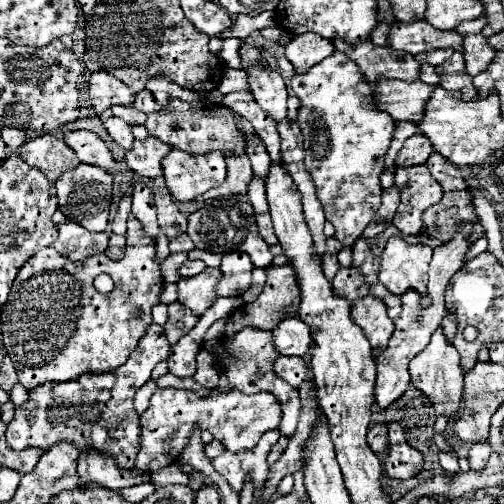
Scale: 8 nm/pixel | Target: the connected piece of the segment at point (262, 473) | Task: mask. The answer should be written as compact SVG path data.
M279 430L265 432L253 450L225 452L213 460L213 466L219 474L223 474L223 478L231 484L233 492L237 494L243 490L247 480L251 480L255 488L263 488L269 472L267 454L279 436L281 436Z

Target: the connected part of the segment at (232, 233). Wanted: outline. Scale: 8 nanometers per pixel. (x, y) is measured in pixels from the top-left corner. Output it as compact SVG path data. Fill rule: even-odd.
M237 196L235 200L229 198L229 202L217 202L217 206L203 206L197 212L189 216L189 228L187 228L189 238L193 240L195 248L207 250L207 252L231 252L231 250L241 250L251 256L251 262L259 268L267 268L273 260L265 240L259 236L255 218L253 218L253 208L247 196Z

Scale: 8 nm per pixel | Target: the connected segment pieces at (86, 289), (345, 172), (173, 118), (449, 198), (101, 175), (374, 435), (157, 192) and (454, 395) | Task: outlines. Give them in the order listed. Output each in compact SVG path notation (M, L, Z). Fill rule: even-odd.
M133 216L127 220L127 248L125 256L121 260L111 260L105 254L91 256L83 262L71 262L55 252L53 246L47 246L39 250L35 256L31 256L23 268L19 270L13 288L9 292L7 304L3 304L3 316L1 316L1 326L3 326L3 346L7 348L7 354L13 358L19 384L23 384L27 390L33 390L39 384L45 382L67 382L67 380L77 380L83 374L93 374L93 372L113 372L117 370L129 354L137 348L139 340L143 338L143 332L151 324L151 308L159 304L159 294L163 290L163 276L161 268L155 260L155 242L149 238L141 222ZM107 272L115 288L109 294L99 294L93 286L93 280L97 274ZM133 306L141 306L143 318L133 318Z
M333 52L327 60L311 66L305 74L295 74L289 80L291 90L301 100L297 112L297 124L303 132L305 146L305 166L317 186L317 198L325 208L325 218L335 226L337 240L343 246L351 246L365 230L365 226L375 216L381 206L381 184L379 176L383 172L383 156L391 144L395 132L395 120L379 108L371 108L371 84L361 76L359 66L345 58L343 52Z
M143 90L136 95L133 106L143 110L148 118L145 128L149 130L151 136L159 138L161 142L167 142L175 148L181 148L191 154L203 154L203 152L223 152L227 154L245 154L247 148L247 136L237 128L237 122L241 120L239 114L225 106L205 106L205 108L187 108L185 102L171 102L169 108L163 108L154 101L153 94L148 90Z
M433 152L433 154L429 156L429 160L425 162L425 166L427 166L427 170L431 172L431 176L433 176L435 180L437 180L437 172L449 174L449 176L447 176L447 178L443 176L443 180L439 180L441 186L443 186L443 198L439 200L439 204L435 204L435 206L427 208L427 212L423 212L423 228L421 228L421 232L423 232L425 236L431 236L431 238L449 240L449 238L453 236L453 232L455 232L455 228L457 228L459 222L471 220L471 222L475 222L475 232L477 232L477 234L471 236L471 240L473 240L473 242L479 240L479 236L483 234L483 228L481 228L481 224L479 224L479 220L477 220L477 214L475 214L475 210L473 210L473 204L471 204L471 196L469 196L469 192L467 192L467 188L465 188L465 182L463 182L463 178L461 178L459 170L457 170L447 158L439 156L437 152Z
M79 164L75 170L63 174L57 182L57 198L59 198L59 210L73 222L85 226L91 232L103 232L107 228L107 216L109 216L109 204L111 204L111 186L113 178L107 170L91 166L91 164Z
M373 424L367 432L367 442L371 450L379 456L385 456L389 448L389 436L387 436L387 424Z
M163 178L153 180L153 196L155 196L155 206L157 206L159 228L165 232L169 240L173 240L175 236L181 234L179 228L187 228L187 218L175 206Z
M439 326L433 336L431 342L427 344L427 348L423 352L419 352L411 364L411 382L415 388L419 388L423 394L429 396L429 400L435 406L437 414L447 414L449 418L455 418L461 406L461 394L463 394L463 370L459 364L459 352L457 348L443 336L443 328Z

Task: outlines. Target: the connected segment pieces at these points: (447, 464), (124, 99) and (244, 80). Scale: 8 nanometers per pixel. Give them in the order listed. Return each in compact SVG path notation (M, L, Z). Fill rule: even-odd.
M439 450L439 462L441 462L441 466L443 466L443 470L447 472L447 474L455 474L457 472L457 456L455 456L455 452L451 450L451 452L443 452L443 450Z
M93 72L91 74L89 96L93 100L93 110L97 114L101 114L103 110L107 110L115 104L131 106L131 102L133 102L133 92L129 90L129 86L107 72Z
M225 68L223 70L223 78L219 82L219 90L223 94L239 92L239 90L249 90L249 74L247 74L247 70Z

